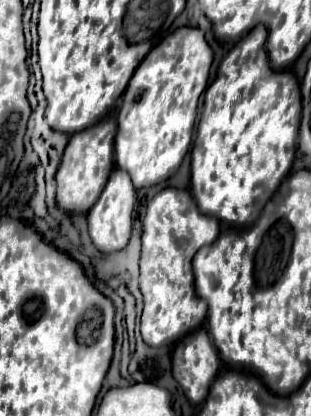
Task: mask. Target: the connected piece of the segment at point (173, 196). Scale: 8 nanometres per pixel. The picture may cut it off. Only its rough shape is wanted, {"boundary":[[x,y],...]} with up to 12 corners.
{"boundary":[[164,188],[142,218],[142,340],[202,326],[192,258],[220,222]]}

